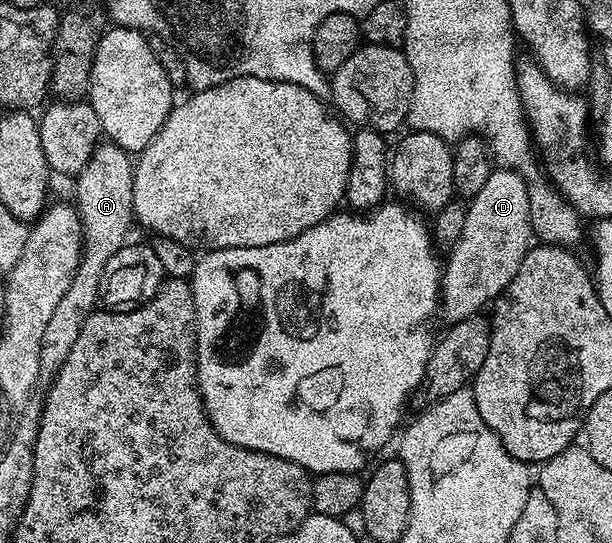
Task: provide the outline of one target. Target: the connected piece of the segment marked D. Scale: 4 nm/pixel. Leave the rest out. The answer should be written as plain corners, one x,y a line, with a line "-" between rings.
507,168
493,169
491,176
486,180
486,184
482,184
482,188
478,188
476,194
471,195
470,201
467,203
468,211
466,212
466,224
462,227
462,236
458,236
458,244
454,244
454,248
447,255
446,261
442,266
442,318
444,314
445,323
451,324
461,322
467,318
477,317
481,313
480,310
495,302
498,295
510,284
510,280
514,280
514,276
518,276
518,268
522,268
522,260
526,260
529,250
534,245
534,231
532,228
532,213
530,212
530,192
526,188
526,184
522,180
522,176
517,170

